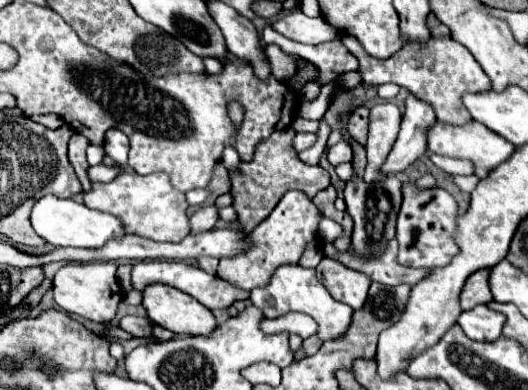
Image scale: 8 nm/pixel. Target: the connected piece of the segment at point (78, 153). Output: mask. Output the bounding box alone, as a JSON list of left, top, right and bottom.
[67,133,91,191]

